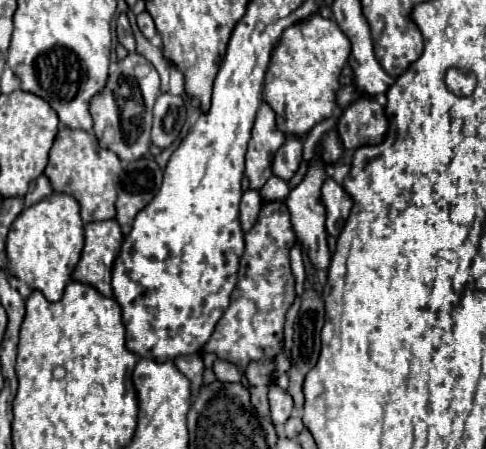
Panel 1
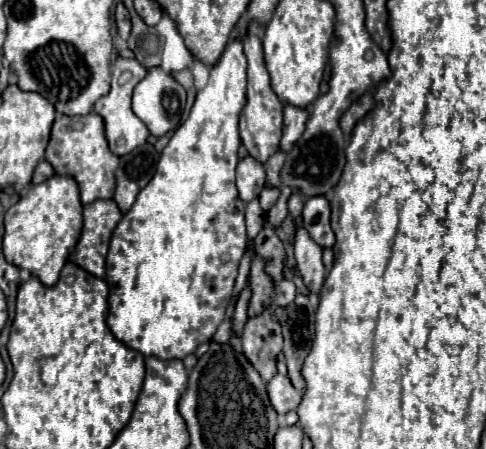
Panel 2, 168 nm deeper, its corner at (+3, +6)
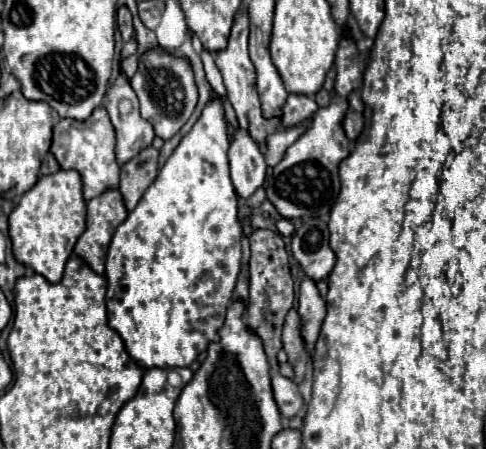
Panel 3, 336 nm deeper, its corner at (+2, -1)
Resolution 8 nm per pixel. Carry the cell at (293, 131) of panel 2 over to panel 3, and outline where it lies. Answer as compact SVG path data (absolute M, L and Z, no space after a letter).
M291 93L283 107L283 127L289 129L289 127L313 117L317 109L319 109L319 105L315 103L315 97Z

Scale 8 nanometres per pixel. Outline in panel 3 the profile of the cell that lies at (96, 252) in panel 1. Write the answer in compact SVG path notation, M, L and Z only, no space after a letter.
M107 189L99 197L87 201L87 229L75 243L75 255L89 263L89 267L105 275L107 247L115 229L127 219L127 207L119 189Z

